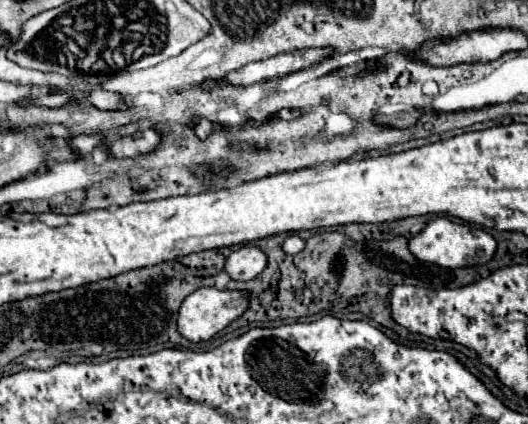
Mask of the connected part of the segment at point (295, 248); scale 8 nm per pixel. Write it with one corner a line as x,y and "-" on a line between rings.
290,235
290,237
282,243
284,253
290,253
290,255
300,253
304,247
306,247
306,243
304,243
304,239
302,239
302,237
298,237
298,235

